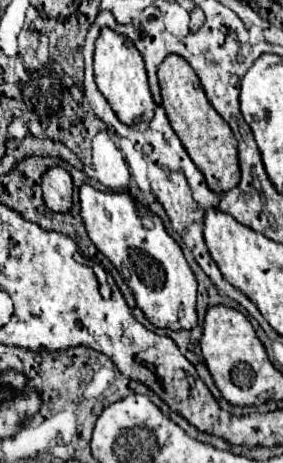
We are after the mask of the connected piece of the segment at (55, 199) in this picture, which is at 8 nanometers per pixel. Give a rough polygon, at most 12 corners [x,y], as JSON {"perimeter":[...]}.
{"perimeter":[[63,167],[41,177],[43,201],[65,213],[73,205],[74,184]]}

